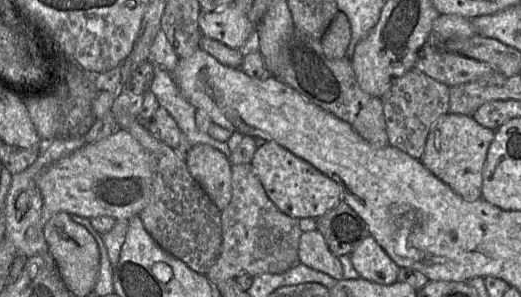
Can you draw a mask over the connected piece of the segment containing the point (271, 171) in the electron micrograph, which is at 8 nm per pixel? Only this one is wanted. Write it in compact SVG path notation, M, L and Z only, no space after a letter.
M266 141L258 147L250 163L269 199L290 217L317 219L343 200L336 181L275 141Z

